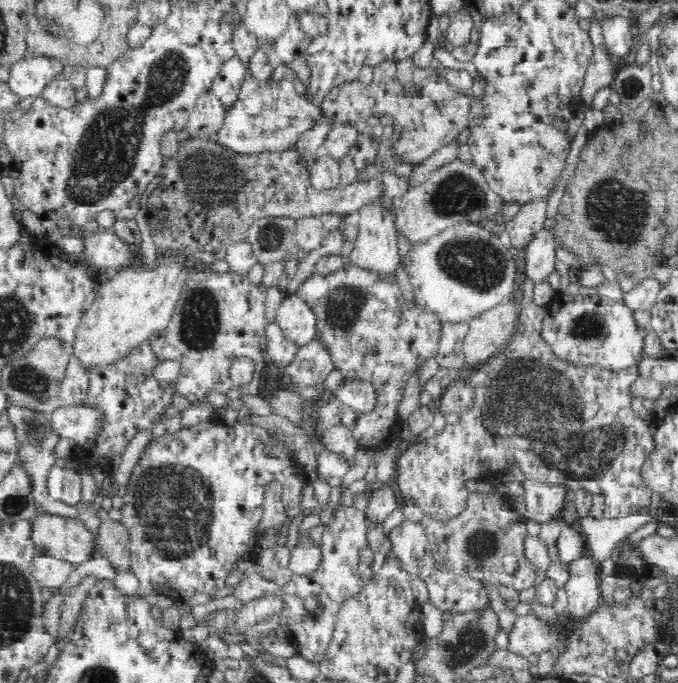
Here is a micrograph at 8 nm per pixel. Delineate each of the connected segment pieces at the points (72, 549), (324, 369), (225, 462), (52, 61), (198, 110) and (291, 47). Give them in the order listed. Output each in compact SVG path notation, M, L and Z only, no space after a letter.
M44 512L34 515L30 521L30 541L37 553L75 566L86 562L96 546L94 535L79 519Z
M316 336L310 342L299 346L292 362L285 368L286 377L294 383L318 386L335 369L332 355L322 339Z
M212 420L200 422L192 429L180 429L177 432L165 435L150 442L140 456L138 464L134 467L130 480L126 486L126 494L123 500L125 503L121 509L121 520L129 534L129 546L132 548L129 572L137 581L137 590L142 594L163 594L177 600L188 600L196 594L213 594L218 588L224 588L226 579L231 575L232 566L242 560L244 552L254 548L252 544L258 542L260 522L263 516L264 494L268 484L280 484L282 489L282 501L284 506L300 506L302 504L302 487L307 485L304 471L300 467L297 452L290 449L281 439L276 439L265 428L254 423L245 426L235 424L234 426L220 425Z
M26 55L10 67L8 85L11 91L25 102L42 94L54 75L63 69L56 58Z
M205 91L198 98L197 105L190 110L188 134L190 137L214 140L219 127L223 125L226 107L210 91Z
M292 15L288 28L273 42L273 49L284 64L302 57L310 44L310 36L302 29L300 20Z

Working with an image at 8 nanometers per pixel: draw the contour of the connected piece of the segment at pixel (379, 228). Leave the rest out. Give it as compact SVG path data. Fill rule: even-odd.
M380 203L366 206L359 211L359 214L359 226L356 228L357 238L349 255L350 262L375 274L378 278L396 280L396 270L400 268L403 256L398 247L398 232L394 224L395 216L384 209Z

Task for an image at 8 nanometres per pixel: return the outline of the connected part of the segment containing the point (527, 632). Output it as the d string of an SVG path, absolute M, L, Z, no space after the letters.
M532 610L529 614L519 616L510 634L510 650L516 654L533 654L551 651L562 638L562 634L570 631L575 621L565 613L559 616L556 624L548 624L541 620Z

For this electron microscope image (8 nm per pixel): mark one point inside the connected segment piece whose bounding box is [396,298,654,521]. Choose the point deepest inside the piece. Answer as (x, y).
(584, 433)

